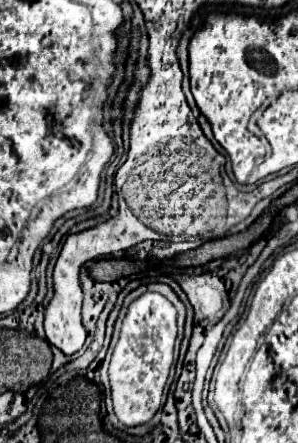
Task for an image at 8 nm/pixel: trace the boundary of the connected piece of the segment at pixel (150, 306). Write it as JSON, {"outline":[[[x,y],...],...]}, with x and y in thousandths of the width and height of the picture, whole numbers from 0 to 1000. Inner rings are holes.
{"outline":[[[490,659],[436,686],[362,831],[383,935],[416,962],[477,962],[544,921],[550,871],[584,804],[584,767],[591,700],[544,664]]]}

